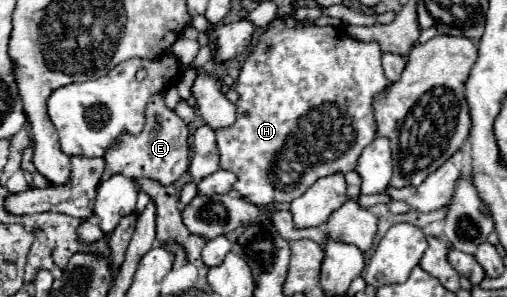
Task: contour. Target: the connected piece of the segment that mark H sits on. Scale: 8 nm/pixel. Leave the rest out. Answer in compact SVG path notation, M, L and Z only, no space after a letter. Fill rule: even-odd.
M274 20L268 30L262 34L260 42L252 48L252 52L248 54L240 76L234 84L236 92L240 94L238 100L238 118L236 124L230 126L228 130L218 130L216 132L216 140L218 140L218 150L220 150L220 166L222 170L230 170L238 176L238 182L234 186L234 190L248 202L252 204L272 204L272 202L292 202L294 198L302 196L318 178L328 176L332 172L350 172L356 168L358 158L362 154L362 150L372 144L374 136L376 136L376 118L374 118L374 96L380 92L386 92L386 88L390 86L384 70L382 70L382 50L378 42L360 42L352 36L346 34L346 30L336 28L336 26L308 26L308 28L300 28L294 24L294 20L288 20L286 24L282 24L280 20Z

